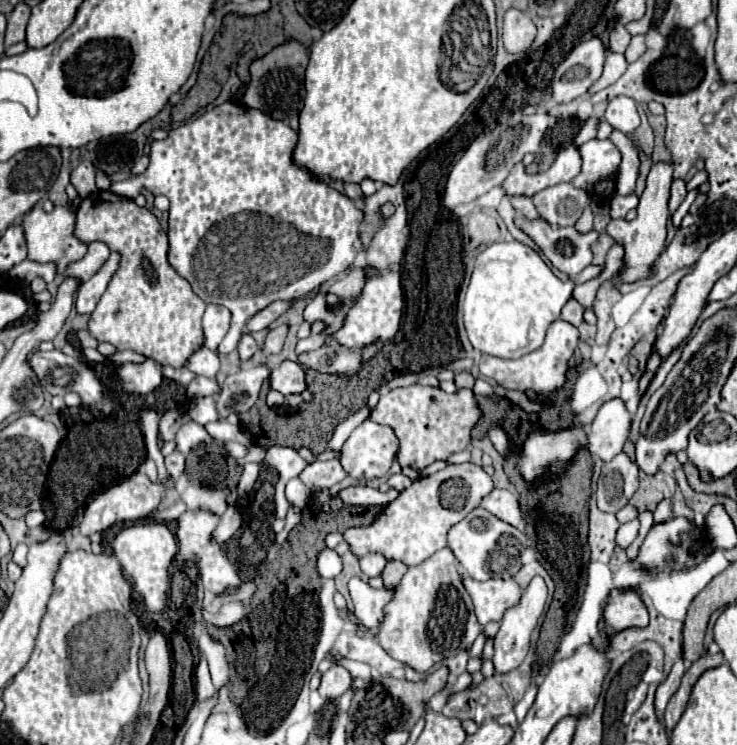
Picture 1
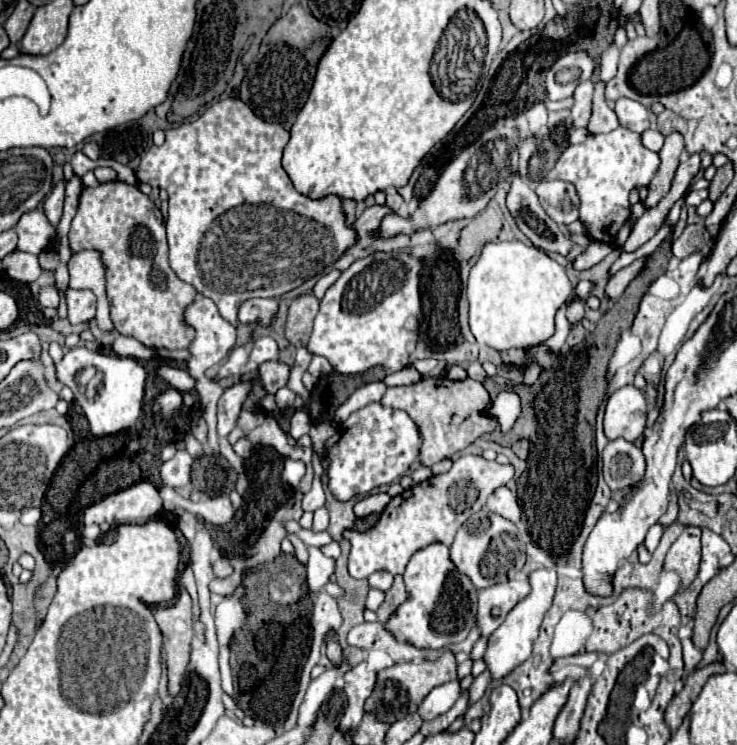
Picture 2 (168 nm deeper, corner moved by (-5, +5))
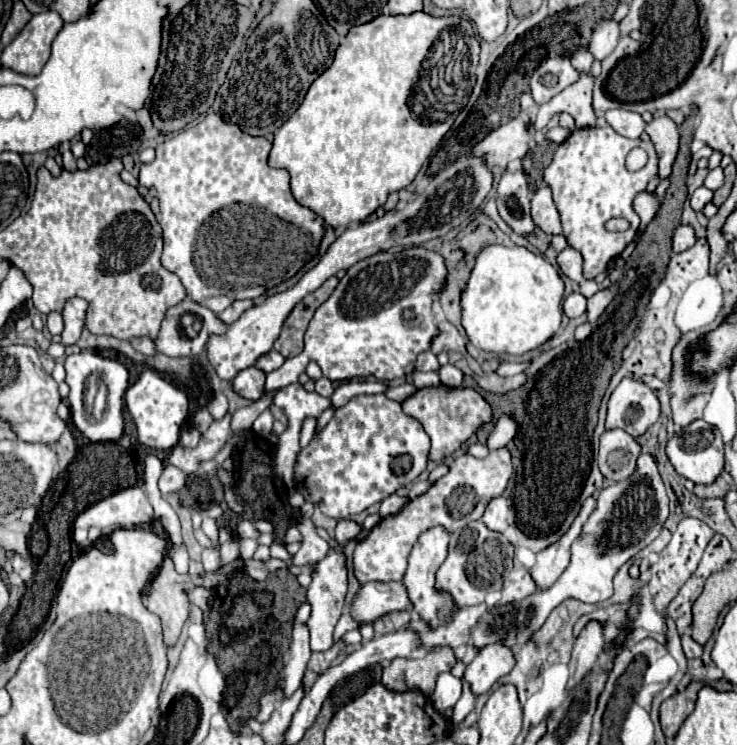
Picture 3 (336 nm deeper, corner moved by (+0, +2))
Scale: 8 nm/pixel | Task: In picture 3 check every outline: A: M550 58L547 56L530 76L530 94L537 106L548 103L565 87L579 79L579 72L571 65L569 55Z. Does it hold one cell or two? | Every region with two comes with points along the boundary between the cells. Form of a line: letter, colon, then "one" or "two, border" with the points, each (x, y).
A: one

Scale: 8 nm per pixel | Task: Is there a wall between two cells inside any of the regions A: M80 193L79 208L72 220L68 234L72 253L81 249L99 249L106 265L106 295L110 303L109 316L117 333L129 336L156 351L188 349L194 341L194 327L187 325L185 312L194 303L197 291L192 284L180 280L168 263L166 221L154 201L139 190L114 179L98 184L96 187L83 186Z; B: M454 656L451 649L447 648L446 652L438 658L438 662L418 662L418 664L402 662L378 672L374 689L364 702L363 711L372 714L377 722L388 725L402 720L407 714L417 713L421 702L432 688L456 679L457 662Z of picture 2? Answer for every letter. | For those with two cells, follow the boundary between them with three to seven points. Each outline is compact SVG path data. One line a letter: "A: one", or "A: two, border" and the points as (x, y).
A: one
B: one

